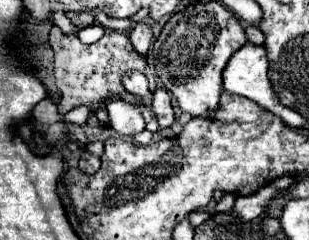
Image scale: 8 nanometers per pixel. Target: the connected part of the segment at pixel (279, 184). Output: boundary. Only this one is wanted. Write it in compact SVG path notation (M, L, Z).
M277 178L275 182L269 182L267 186L263 186L259 192L251 194L251 196L237 196L235 204L233 204L233 214L243 220L243 222L251 222L255 218L259 218L265 210L265 206L269 204L269 200L283 188L287 188L289 184L293 184L293 178Z

